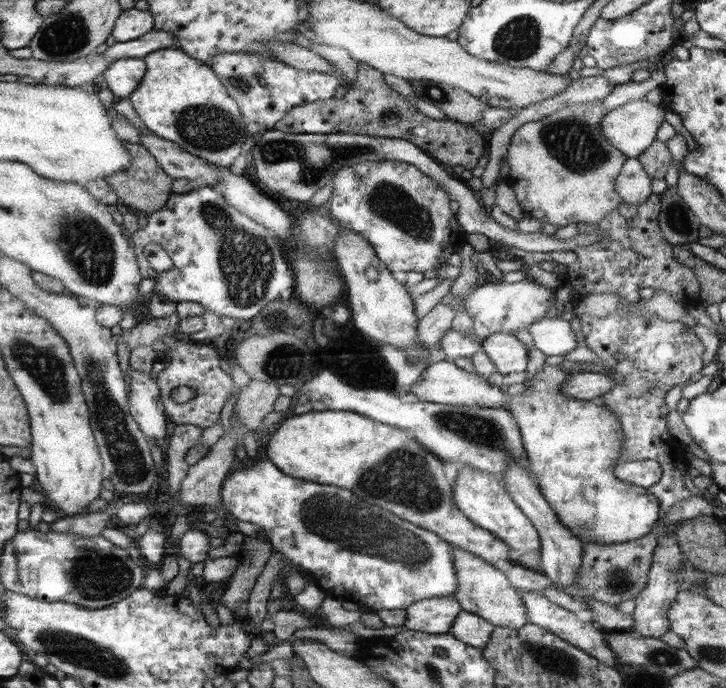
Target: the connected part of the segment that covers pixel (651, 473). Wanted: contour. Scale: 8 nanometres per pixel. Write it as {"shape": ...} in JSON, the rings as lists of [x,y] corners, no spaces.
{"shape":[[[652,459],[619,461],[616,474],[622,481],[634,484],[636,487],[646,487],[657,485],[661,480],[664,471],[658,461]]]}

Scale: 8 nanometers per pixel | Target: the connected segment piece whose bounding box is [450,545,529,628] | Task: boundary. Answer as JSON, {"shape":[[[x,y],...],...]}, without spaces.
{"shape":[[[452,545],[454,570],[457,571],[458,589],[454,590],[454,598],[461,603],[461,610],[481,615],[495,627],[522,628],[529,622],[526,605],[522,599],[523,590],[515,587],[509,577],[494,565],[478,558],[468,550]]]}

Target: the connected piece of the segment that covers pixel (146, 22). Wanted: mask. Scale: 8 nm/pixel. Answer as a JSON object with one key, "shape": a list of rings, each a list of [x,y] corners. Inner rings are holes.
{"shape":[[[129,8],[123,9],[116,19],[112,30],[112,38],[116,42],[129,42],[137,40],[154,29],[153,14],[148,11]]]}

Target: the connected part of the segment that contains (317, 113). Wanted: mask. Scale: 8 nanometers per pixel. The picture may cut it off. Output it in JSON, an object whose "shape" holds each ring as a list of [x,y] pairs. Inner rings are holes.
{"shape":[[[366,62],[357,64],[357,81],[343,98],[331,98],[320,102],[309,102],[290,109],[286,116],[274,125],[274,129],[288,134],[334,134],[356,133],[371,137],[383,136],[407,140],[442,164],[464,166],[471,170],[476,167],[480,156],[484,156],[486,142],[476,130],[460,122],[434,120],[414,107],[398,91],[385,81],[382,71]]]}

